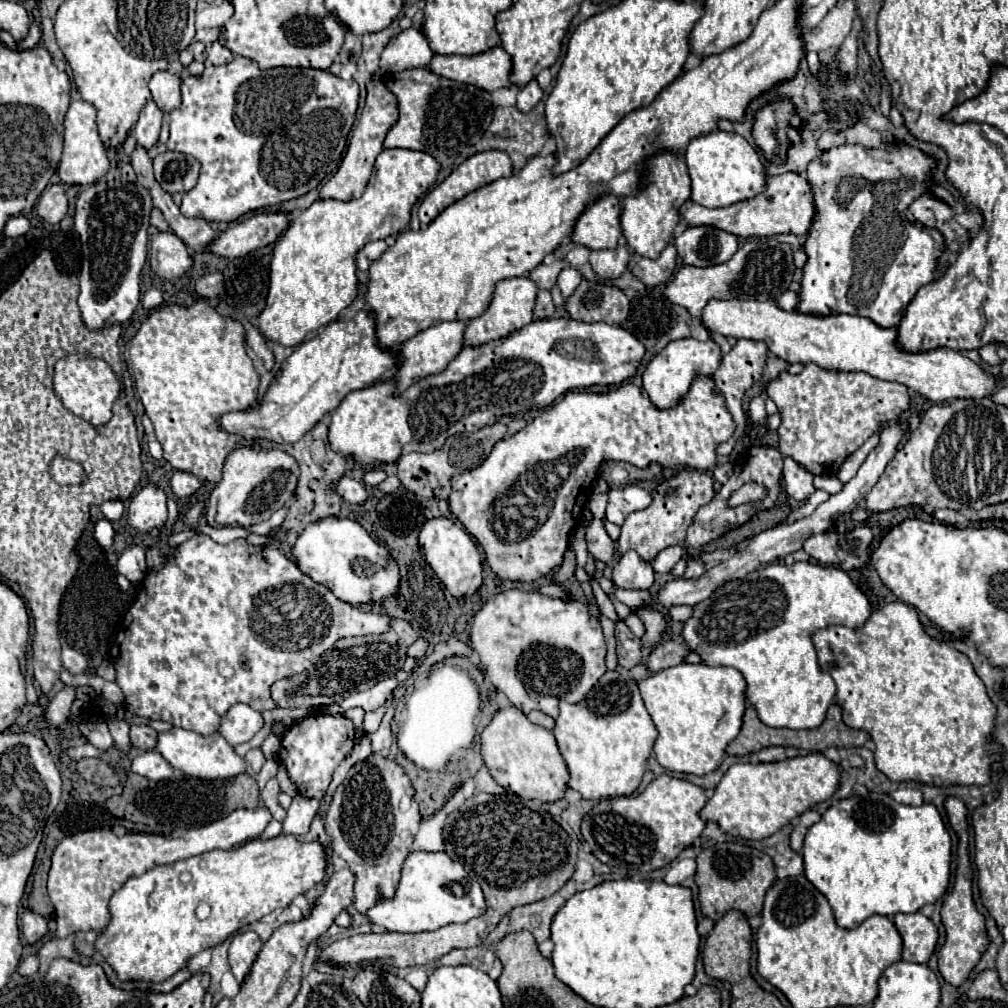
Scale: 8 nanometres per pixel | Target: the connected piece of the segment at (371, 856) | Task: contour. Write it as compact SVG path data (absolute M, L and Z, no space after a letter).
M371 754L365 762L355 764L347 772L347 778L343 780L343 784L339 784L339 788L333 794L333 802L325 816L325 830L331 838L333 852L339 858L343 858L349 870L355 874L355 908L359 914L365 914L377 902L377 888L383 890L385 898L393 896L395 886L399 882L401 864L411 852L413 836L417 834L419 824L421 824L421 814L413 798L411 782L403 772L403 768L397 766L393 760Z

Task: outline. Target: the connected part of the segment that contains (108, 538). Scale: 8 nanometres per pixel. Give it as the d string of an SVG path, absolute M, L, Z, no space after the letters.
M107 520L97 522L97 526L95 526L95 538L101 544L101 548L111 548L111 544L113 544L113 528L111 528L111 522L107 522Z

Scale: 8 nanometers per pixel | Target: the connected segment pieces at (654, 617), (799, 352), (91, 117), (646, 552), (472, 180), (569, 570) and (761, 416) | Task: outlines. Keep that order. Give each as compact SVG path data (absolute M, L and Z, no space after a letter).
M651 607L638 609L637 615L645 624L646 630L645 636L641 638L641 644L643 646L657 644L666 630L667 619L657 609Z
M711 300L703 310L707 330L733 338L761 340L767 348L787 364L817 364L833 372L865 372L881 380L899 382L931 402L953 398L985 398L997 392L997 382L987 376L981 366L951 348L935 348L927 352L905 352L897 344L895 328L879 328L869 318L851 314L811 316L801 312L785 312L773 300Z
M73 100L67 116L65 116L65 142L63 142L63 156L61 164L57 168L57 174L63 184L79 184L87 186L103 178L111 166L111 160L107 156L107 146L103 144L99 132L97 132L97 108L85 100Z
M681 468L679 472L675 472L675 476L671 476L669 480L663 480L649 494L651 494L649 508L629 514L621 526L621 536L617 540L619 556L623 556L629 550L635 550L645 562L651 562L661 550L675 546L675 544L683 544L685 532L687 532L689 524L693 522L697 510L701 506L709 504L715 496L713 476L709 476L707 472L701 472L701 470Z
M485 150L485 152L477 152L473 154L471 158L467 158L463 164L459 164L439 186L435 186L421 202L419 206L419 220L421 224L429 224L431 220L435 220L447 206L451 206L453 202L461 200L463 196L467 196L469 192L493 182L493 180L499 180L499 178L507 178L513 174L513 162L509 160L509 156L505 156L505 152L501 150Z
M569 548L567 554L565 554L565 562L563 562L563 566L553 574L553 580L555 580L555 582L565 582L565 580L573 578L573 574L575 574L575 552L573 552L573 548Z
M755 396L749 404L749 414L755 426L761 426L766 421L765 396Z

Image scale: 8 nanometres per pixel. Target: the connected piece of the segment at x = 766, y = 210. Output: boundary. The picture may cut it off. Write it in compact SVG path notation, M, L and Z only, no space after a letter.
M787 172L781 176L769 176L765 182L765 190L759 192L755 198L735 202L727 208L705 208L695 202L685 202L679 208L681 224L683 226L713 226L719 230L725 230L729 234L735 234L739 238L749 236L773 236L773 234L797 234L805 236L811 220L813 220L813 194L807 178Z

